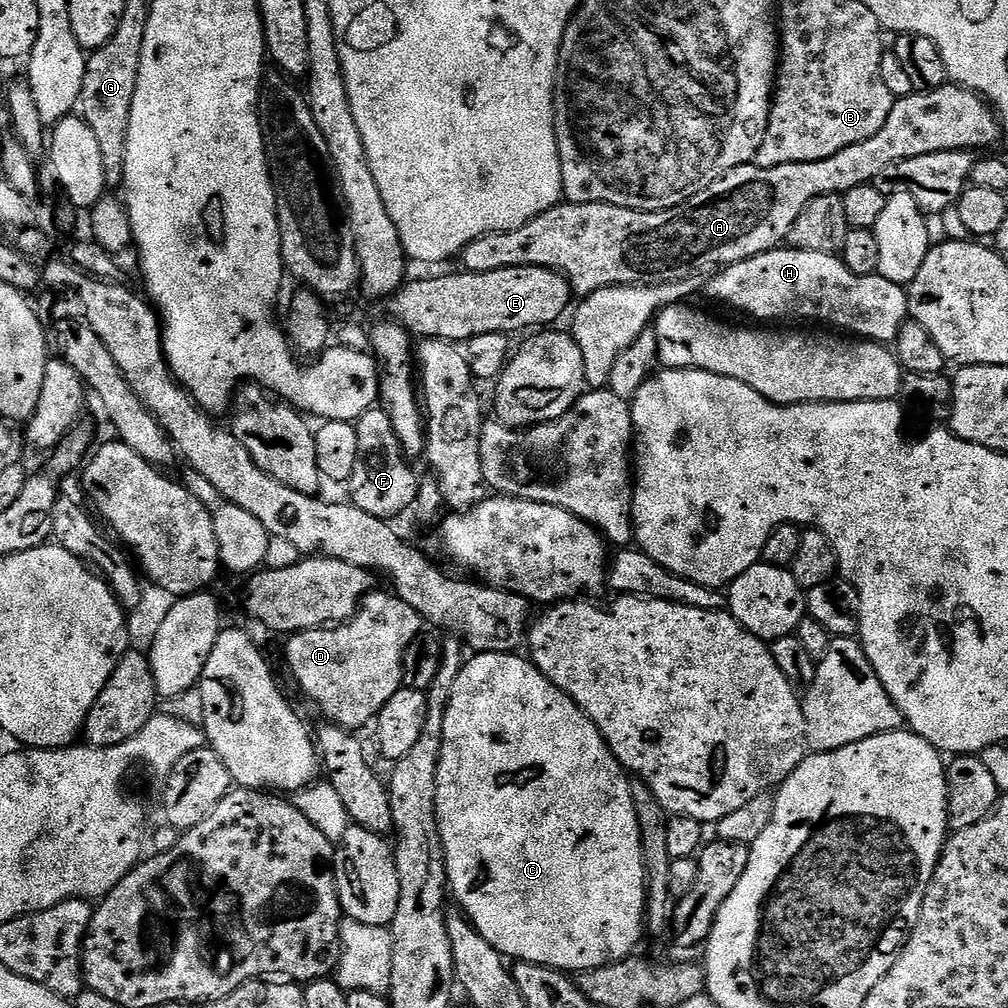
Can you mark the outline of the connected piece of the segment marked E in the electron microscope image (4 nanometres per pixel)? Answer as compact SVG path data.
M504 267L502 270L494 270L494 271L486 271L486 272L465 272L463 270L457 271L458 274L457 276L432 276L429 278L429 280L416 280L413 282L408 282L405 283L404 287L400 289L399 292L395 293L395 295L393 295L391 297L390 303L392 303L392 316L391 319L393 321L395 321L395 323L402 325L402 327L404 329L406 329L406 331L408 331L408 333L410 333L413 337L416 338L431 338L434 340L451 340L453 342L467 342L469 340L473 340L474 338L478 338L478 334L490 334L491 332L502 332L505 334L513 334L512 332L520 332L523 330L523 328L532 328L532 329L528 329L528 330L534 330L537 328L544 328L550 325L553 325L553 322L555 322L555 320L557 320L558 316L560 316L560 314L562 314L562 312L564 312L564 310L566 308L571 307L573 298L574 298L574 293L573 290L571 288L571 284L569 283L569 281L567 279L565 279L565 277L559 273L559 272L555 272L553 271L551 268L544 268L544 267Z

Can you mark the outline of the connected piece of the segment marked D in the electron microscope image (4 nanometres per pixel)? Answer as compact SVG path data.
M369 592L354 615L343 624L297 632L287 637L284 656L288 659L288 672L293 682L300 687L301 694L324 715L325 721L339 724L342 728L361 730L375 721L382 706L386 706L386 702L390 702L390 698L394 698L396 691L403 685L402 658L410 642L421 635L420 615L406 606L406 602L402 602L399 596L388 592Z

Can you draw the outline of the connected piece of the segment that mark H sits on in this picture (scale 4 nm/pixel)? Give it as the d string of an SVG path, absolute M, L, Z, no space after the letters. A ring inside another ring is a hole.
M781 246L727 265L713 276L716 277L706 284L709 298L753 316L756 322L809 320L812 324L829 324L832 327L829 329L888 346L898 338L898 330L902 330L910 316L908 294L901 285L878 274L854 274L839 255Z

